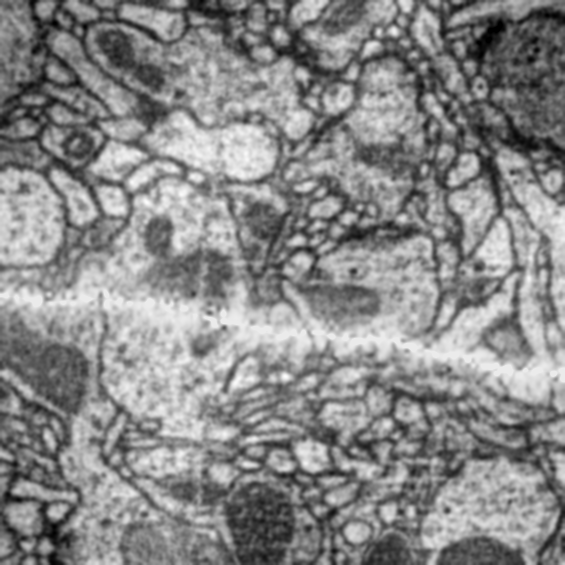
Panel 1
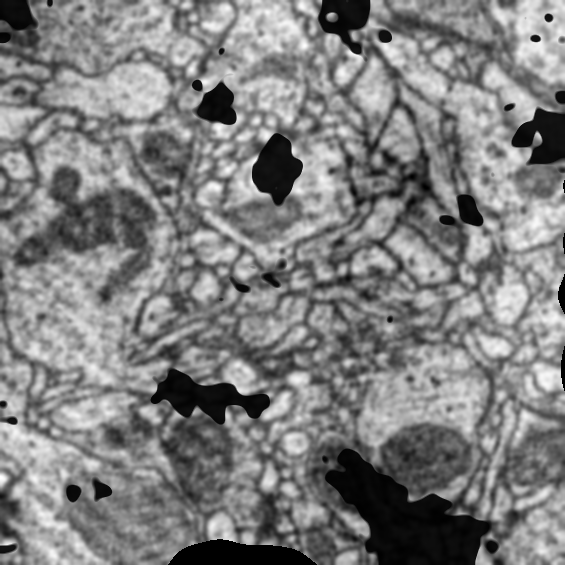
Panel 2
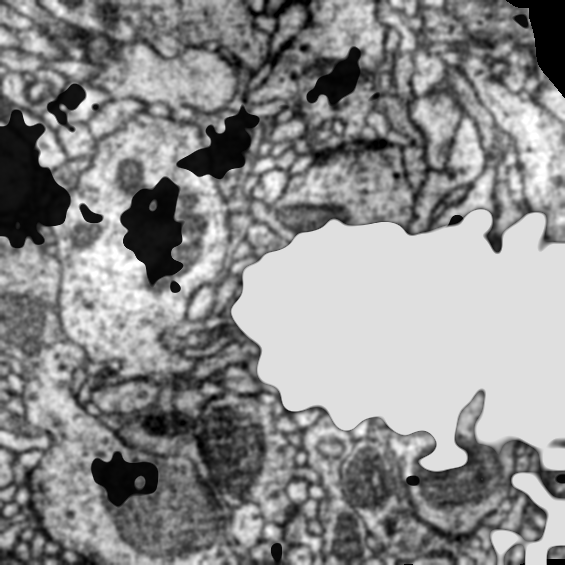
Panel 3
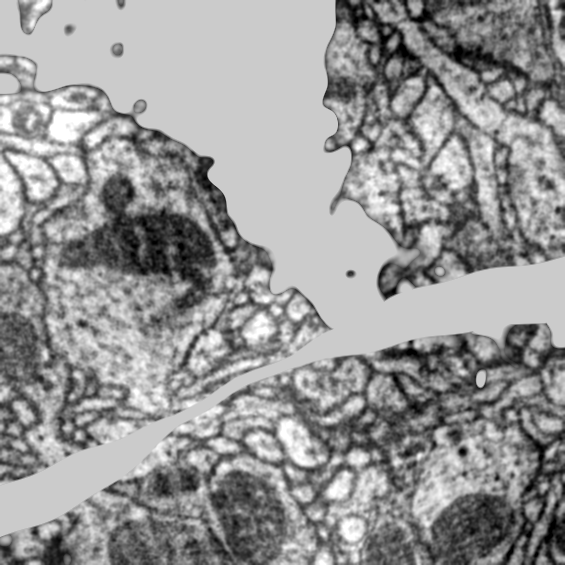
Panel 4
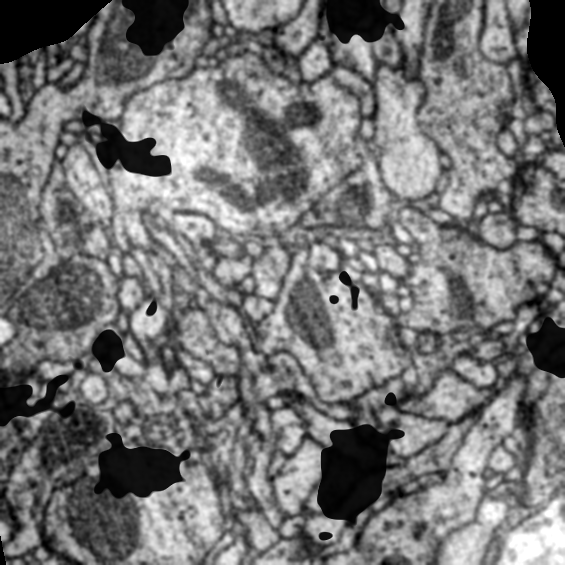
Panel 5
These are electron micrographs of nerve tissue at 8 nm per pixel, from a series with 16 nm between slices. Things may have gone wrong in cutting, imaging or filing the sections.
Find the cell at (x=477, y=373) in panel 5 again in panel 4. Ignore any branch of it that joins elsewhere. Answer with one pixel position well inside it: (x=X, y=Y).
(x=411, y=89)

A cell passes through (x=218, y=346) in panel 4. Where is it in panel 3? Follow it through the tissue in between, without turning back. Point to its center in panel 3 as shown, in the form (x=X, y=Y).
(x=203, y=303)

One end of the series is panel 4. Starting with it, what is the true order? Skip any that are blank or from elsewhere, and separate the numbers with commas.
4, 2, 5, 1, 3

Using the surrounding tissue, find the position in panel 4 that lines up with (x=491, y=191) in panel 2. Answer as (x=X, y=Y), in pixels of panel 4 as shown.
(x=538, y=223)

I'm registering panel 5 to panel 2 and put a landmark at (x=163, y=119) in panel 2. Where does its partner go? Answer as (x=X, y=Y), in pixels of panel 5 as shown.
(x=387, y=198)

